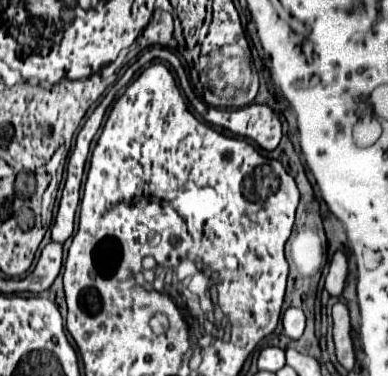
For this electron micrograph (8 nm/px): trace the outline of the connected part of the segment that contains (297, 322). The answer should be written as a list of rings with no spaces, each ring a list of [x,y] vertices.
[[[289,307],[281,315],[281,323],[283,323],[283,335],[287,335],[289,339],[299,339],[305,329],[305,315],[301,309]]]

